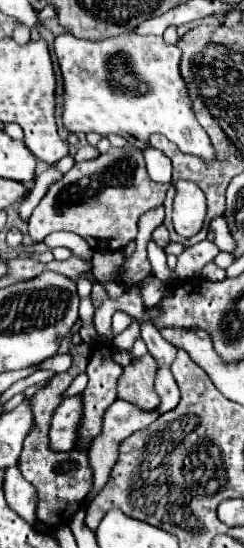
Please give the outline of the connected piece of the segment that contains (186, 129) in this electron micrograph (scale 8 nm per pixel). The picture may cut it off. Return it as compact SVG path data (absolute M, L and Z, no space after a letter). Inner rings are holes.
M66 32L56 36L54 52L64 76L62 120L70 132L98 132L102 136L114 132L140 146L140 150L150 148L152 134L164 134L180 150L200 158L212 158L212 144L196 122L188 86L180 76L182 50L178 46L166 46L160 36L122 34L92 42ZM116 54L122 54L130 62L130 74L116 74L116 88L112 88L108 74L110 58ZM126 76L132 80L126 80Z

